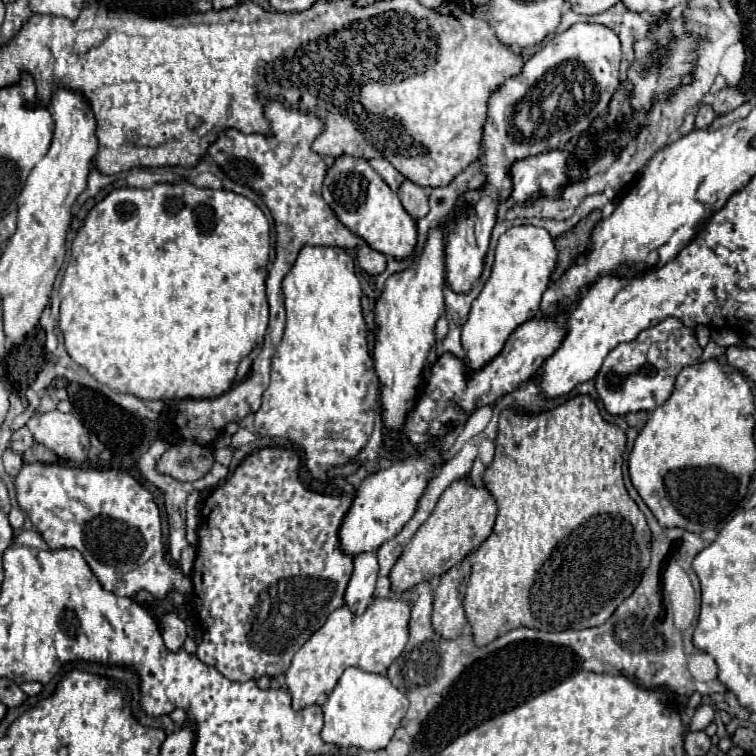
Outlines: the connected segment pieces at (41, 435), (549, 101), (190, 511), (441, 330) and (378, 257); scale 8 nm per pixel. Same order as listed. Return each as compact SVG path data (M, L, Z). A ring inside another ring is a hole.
M52 410L46 414L34 414L26 422L28 430L34 434L34 440L48 446L62 458L72 462L84 462L90 446L88 430L74 414L62 414Z
M574 24L566 32L556 34L542 50L538 50L524 64L522 74L506 80L502 84L502 88L492 94L492 98L488 102L488 122L484 126L484 142L482 142L484 150L480 154L482 172L486 176L486 182L484 182L486 188L484 190L468 190L464 194L466 200L474 202L472 216L474 216L476 244L468 244L466 226L462 220L456 220L454 224L450 224L448 246L446 246L446 286L452 292L466 294L482 274L482 262L484 262L484 256L488 250L488 240L490 240L490 232L494 226L496 208L510 194L508 166L526 156L548 152L548 150L558 150L558 148L572 144L574 138L584 134L598 116L606 114L606 108L620 84L620 62L622 62L622 46L620 46L620 38L614 30L610 30L608 26L602 26L602 24Z
M192 492L188 496L188 502L186 502L186 540L188 544L196 546L198 544L198 508L196 508L196 502L198 502L198 492Z
M442 316L442 318L438 320L438 324L436 324L436 352L438 352L438 354L444 352L444 350L442 350L442 340L446 338L446 332L448 332L448 322L446 322L446 318Z
M360 244L358 248L358 264L362 266L362 270L366 270L368 274L376 276L382 274L386 268L386 256L372 250L368 244Z

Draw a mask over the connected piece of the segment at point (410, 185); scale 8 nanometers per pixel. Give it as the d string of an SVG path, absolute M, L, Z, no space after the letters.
M404 180L402 188L398 188L398 196L400 196L400 202L402 206L406 208L406 212L420 220L428 214L428 196L426 196L426 190L410 180Z

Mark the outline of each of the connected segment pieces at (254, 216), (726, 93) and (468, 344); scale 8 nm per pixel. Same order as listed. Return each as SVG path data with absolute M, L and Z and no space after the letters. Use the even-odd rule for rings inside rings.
M188 180L160 182L152 188L118 188L112 190L100 204L96 204L84 226L78 230L72 242L72 258L64 272L58 298L60 298L60 330L70 358L84 366L98 382L110 386L116 392L132 394L140 400L184 400L184 398L214 398L228 392L234 384L242 382L252 362L244 358L256 354L264 342L268 326L268 304L266 304L266 276L268 276L268 254L270 254L270 224L264 212L246 196L230 190L208 190L198 188Z
M732 86L732 88L724 88L724 90L716 96L716 100L714 100L712 106L714 106L716 114L726 114L726 112L738 108L744 100L746 100L746 98L744 98L742 90L736 88L736 86Z
M516 226L504 232L496 246L492 274L474 300L466 324L462 326L462 348L466 352L466 372L482 370L502 350L508 336L526 320L540 312L540 298L556 266L556 248L550 234L536 226Z

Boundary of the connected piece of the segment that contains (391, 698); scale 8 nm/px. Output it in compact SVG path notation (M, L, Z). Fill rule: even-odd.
M346 668L340 676L334 692L322 706L324 710L324 728L322 740L336 744L340 748L362 748L362 750L382 750L392 740L396 728L400 726L408 700L406 694L390 684L388 676L364 672L360 668Z

